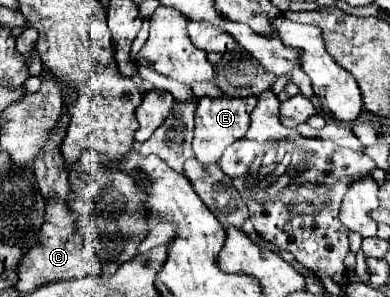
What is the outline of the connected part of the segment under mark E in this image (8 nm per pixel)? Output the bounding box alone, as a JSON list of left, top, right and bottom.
[194,97,256,163]

